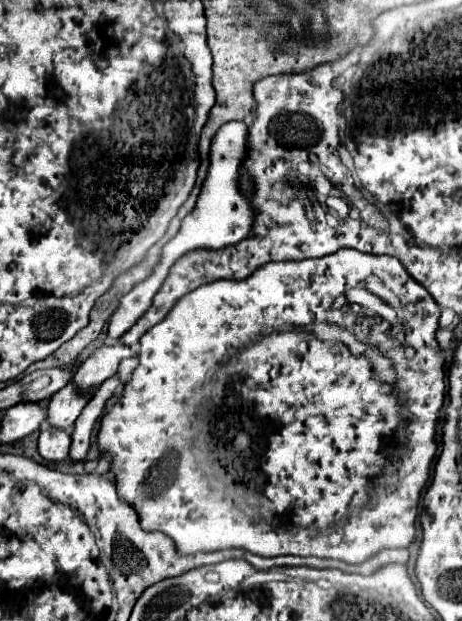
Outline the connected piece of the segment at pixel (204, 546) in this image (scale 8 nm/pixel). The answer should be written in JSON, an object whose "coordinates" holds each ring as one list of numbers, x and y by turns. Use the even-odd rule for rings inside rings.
{"coordinates":[[339,249,339,251,335,251,335,253,331,253,331,255,327,255,327,257,321,257,321,259,311,259,311,261,297,261,297,263,295,263,295,261,289,261,289,263,279,263,279,265,263,265,263,267,261,267,261,269,257,269,257,271,255,271,255,273,253,273,253,275,251,275,251,277,247,277,247,281,237,281,237,283,235,283,235,281,215,281,215,285,203,285,203,289,195,289,195,293,189,293,189,295,187,295,187,297,181,297,181,299,179,299,179,301,177,301,177,303,175,303,175,307,173,307,173,309,171,309,171,313,167,313,167,317,165,317,165,319,163,319,163,321,161,321,161,323,157,323,157,325,155,325,155,327,151,327,151,329,149,329,149,331,147,331,147,333,145,333,145,335,143,335,143,337,141,337,141,353,139,353,139,367,137,367,137,369,135,369,135,371,133,371,133,375,131,375,131,381,129,381,129,383,125,383,125,391,123,391,123,397,121,397,121,399,119,399,119,401,117,401,117,403,115,403,115,405,113,405,113,409,111,409,111,411,109,411,109,413,105,413,105,415,103,415,103,419,101,419,101,429,99,429,99,435,97,435,97,443,99,443,99,449,101,449,101,451,103,451,103,453,111,453,111,457,113,457,113,461,111,461,111,471,113,471,113,473,115,473,115,481,117,481,117,485,119,485,119,497,123,497,123,501,131,501,131,505,135,505,135,509,137,509,137,513,139,513,139,519,141,519,141,525,143,525,143,529,145,529,145,531,161,531,161,533,165,533,165,535,169,535,169,537,171,537,171,539,173,539,173,541,175,541,175,545,177,545,177,549,179,549,179,553,183,553,183,555,191,555,191,553,199,553,199,551,219,551,219,549,229,549,229,548,239,548,239,549,247,549,247,551,251,551,251,553,255,553,255,555,263,555,263,557,275,557,275,555,303,555,303,557,307,557,307,555,315,555,315,557,327,557,327,559,329,559,329,557,331,557,331,559,341,559,341,561,347,561,347,563,361,563,361,561,365,561,365,559,367,559,367,557,371,557,371,555,375,555,375,553,379,553,379,551,381,551,381,549,399,549,399,547,409,547,409,545,411,545,411,541,413,541,413,539,415,539,415,519,417,519,417,507,419,507,419,495,421,495,421,489,423,489,423,485,425,485,425,483,427,483,427,479,429,479,429,465,431,465,431,461,433,461,433,457,435,457,435,451,437,451,437,445,435,445,435,423,437,423,437,417,439,417,439,411,441,411,441,405,443,405,443,391,445,391,445,371,443,371,443,357,441,357,441,349,439,349,439,345,437,345,437,341,435,341,435,331,437,331,437,327,439,327,439,305,437,305,437,303,435,303,435,299,433,299,433,297,431,297,431,295,429,295,429,293,427,293,427,289,425,289,425,287,421,287,421,285,419,285,419,283,417,283,417,281,415,281,415,279,413,279,413,277,411,277,411,275,409,275,409,273,407,273,407,271,405,271,405,269,403,269,403,265,401,265,401,263,399,263,399,261,397,261,397,259,395,259,395,257,389,257,389,255,369,255,369,253,359,253,359,251,355,251,355,249],[365,275,377,275,377,277,379,277,379,279,381,279,381,283,383,283,383,285,385,285,385,287,387,287,387,289,391,289,391,291,393,291,393,293,395,293,395,295,397,295,397,297,399,297,399,299,401,299,401,307,403,307,403,309,401,309,401,311,399,311,399,313,401,313,401,315,399,315,399,319,401,319,401,327,403,327,403,339,405,339,405,341,403,341,403,343,405,343,405,345,411,345,411,347,413,347,413,349,415,349,415,351,417,351,417,355,415,355,415,359,413,359,413,361,405,361,405,365,403,365,403,369,397,369,397,377,395,377,395,383,393,383,393,393,395,393,395,395,397,395,397,397,399,397,399,399,397,399,397,397,395,397,395,395,393,395,393,393,391,393,391,385,387,385,387,383,381,383,381,381,379,381,379,379,377,379,377,377,375,377,375,375,373,375,373,371,371,371,371,367,369,367,369,363,367,363,367,359,365,359,365,357,353,357,353,355,351,355,351,353,349,353,349,349,347,349,347,347,345,347,345,345,343,345,343,343,315,343,315,341,313,341,313,339,311,339,311,337,309,337,309,335,307,335,307,333,301,333,301,331,289,331,289,333,273,333,273,331,275,331,275,329,279,329,279,327,283,327,283,325,291,325,291,327,295,327,295,329,301,329,301,327,307,327,307,325,309,325,309,323,317,323,317,321,325,321,325,323,341,323,341,319,343,319,343,313,341,313,341,307,337,307,337,305,339,305,339,299,341,299,341,297,343,297,343,295,345,295,345,291,347,291,347,289,351,289,351,287,359,287,359,285,361,285,361,283,363,283,363,277,365,277],[256,339,261,339,261,341,255,341,255,343,253,343,253,345,251,345,251,347,247,347,247,349,243,349,243,351,241,351,241,353,239,353,239,355,237,355,237,357,235,357,235,359,233,359,233,353,234,353,234,352,235,352,235,351,236,351,236,349,238,349,238,348,244,348,244,345,247,345,247,341,251,341,251,340,256,340],[211,379,213,379,213,389,211,389,211,395,209,395,209,397,207,397,207,399,205,399,205,401,203,401,203,395,205,395,205,385,207,385,207,383,209,383,209,381,211,381],[399,411,401,411,401,415,403,415,403,419,407,419,407,437,405,437,405,447,407,447,407,453,405,453,405,455,401,455,401,457,399,457,399,461,397,461,397,463,395,463,395,465,393,465,393,483,391,483,391,485,389,485,389,487,387,487,387,489,385,489,385,493,383,493,383,495,379,495,379,499,377,499,377,503,375,503,375,505,373,505,373,503,371,503,371,489,373,489,373,487,375,487,375,481,377,481,377,477,379,477,379,475,381,475,381,469,383,469,383,467,385,467,385,465,389,465,389,461,393,461,393,457,395,457,395,455,393,455,393,451,391,451,391,447,389,447,389,445,385,445,385,443,389,443,389,437,393,437,393,433,395,433,395,427,397,427,397,415,399,415],[235,425,239,425,239,441,235,441],[251,429,253,429,253,439,255,439,255,457,257,457,257,463,259,463,259,465,257,465,257,469,259,469,259,473,255,473,255,481,259,481,259,503,261,503,261,505,263,505,263,509,275,509,275,513,263,513,263,519,261,519,261,521,259,521,259,523,257,523,257,521,253,521,253,519,251,519,251,517,247,517,247,515,245,515,245,513,241,513,241,511,239,511,239,507,237,507,237,505,235,505,235,503,233,503,233,501,237,501,237,499,239,499,239,497,245,497,245,499,247,499,247,489,243,489,243,485,237,485,237,487,235,487,235,457,239,457,239,469,243,469,243,473,247,473,247,449,249,449,249,459,251,459],[207,477,209,477,209,481,211,481,211,485,215,485,215,487,217,487,217,489,221,489,221,491,225,491,225,493,227,493,227,497,231,497,231,499,233,499,233,501,231,501,231,499,225,499,225,495,223,495,223,493,219,493,219,491,217,491,217,489,213,489,213,487,211,487,211,485,209,485,209,481,207,481]]}

